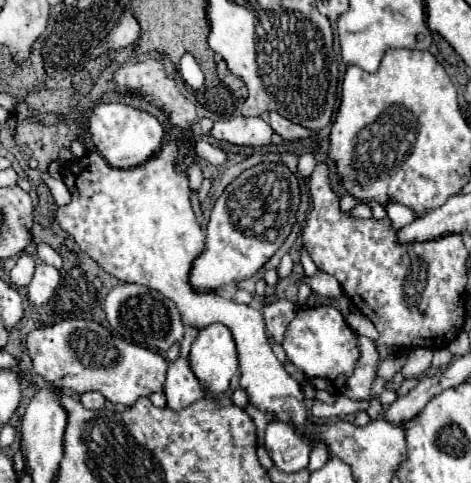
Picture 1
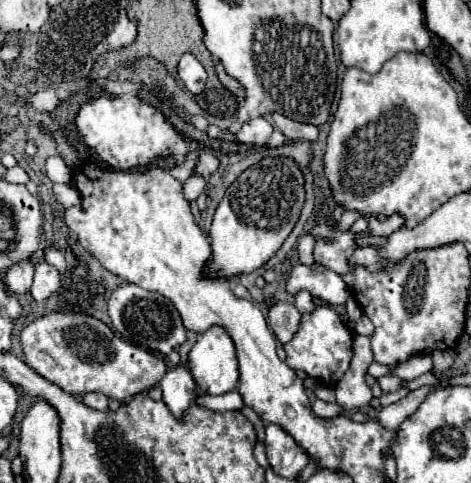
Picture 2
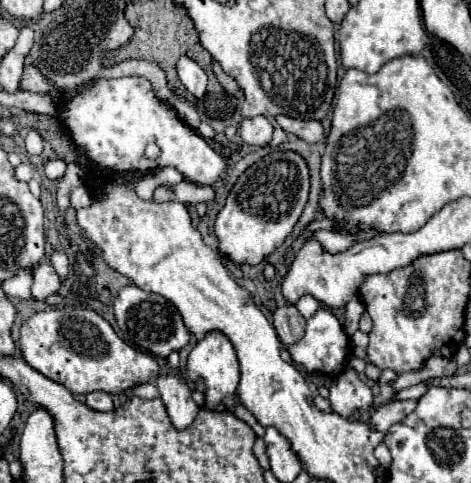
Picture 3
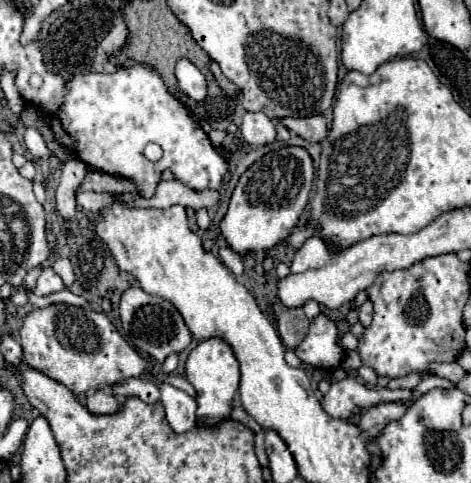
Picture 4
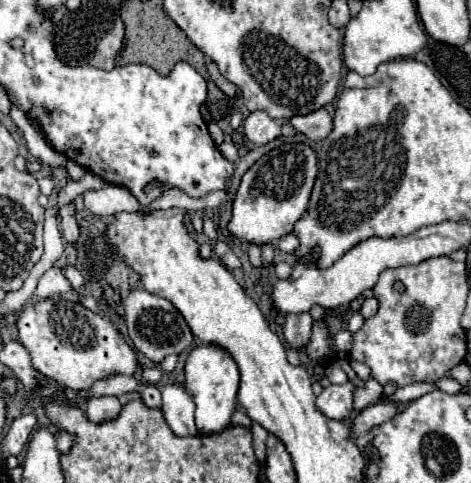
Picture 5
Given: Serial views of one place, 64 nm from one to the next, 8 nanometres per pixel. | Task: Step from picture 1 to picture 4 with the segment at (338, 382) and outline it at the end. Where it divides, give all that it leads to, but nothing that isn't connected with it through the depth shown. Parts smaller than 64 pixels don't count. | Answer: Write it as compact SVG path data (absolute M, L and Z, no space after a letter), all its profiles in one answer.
M324 314L316 316L310 322L308 336L304 338L304 342L300 342L294 348L294 352L302 362L308 362L312 366L328 368L328 370L338 368L342 362L344 350L338 344L336 324Z

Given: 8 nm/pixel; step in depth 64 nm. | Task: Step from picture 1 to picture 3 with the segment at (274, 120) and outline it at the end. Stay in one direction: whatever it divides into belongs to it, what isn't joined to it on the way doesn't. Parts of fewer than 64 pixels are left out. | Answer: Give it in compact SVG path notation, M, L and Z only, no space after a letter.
M278 116L276 120L288 134L296 134L298 138L302 138L310 144L324 140L324 128L322 128L322 122L318 122L318 120L294 120L288 116Z

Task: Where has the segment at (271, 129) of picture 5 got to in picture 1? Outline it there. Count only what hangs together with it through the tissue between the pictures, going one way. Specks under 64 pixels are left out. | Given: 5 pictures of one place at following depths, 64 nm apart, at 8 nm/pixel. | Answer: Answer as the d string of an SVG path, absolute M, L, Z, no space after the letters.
M232 118L218 120L210 132L216 140L226 140L238 146L266 146L270 144L270 136L274 130L264 118Z

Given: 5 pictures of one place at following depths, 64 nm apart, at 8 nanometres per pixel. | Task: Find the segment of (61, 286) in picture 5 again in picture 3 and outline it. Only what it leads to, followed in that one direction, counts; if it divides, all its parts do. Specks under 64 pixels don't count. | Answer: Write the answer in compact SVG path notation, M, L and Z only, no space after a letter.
M42 260L42 262L34 268L32 276L34 276L32 296L34 296L36 300L44 300L46 296L50 296L50 294L54 294L54 292L60 290L60 278L58 278L56 270L52 268L52 264L50 264L48 260Z

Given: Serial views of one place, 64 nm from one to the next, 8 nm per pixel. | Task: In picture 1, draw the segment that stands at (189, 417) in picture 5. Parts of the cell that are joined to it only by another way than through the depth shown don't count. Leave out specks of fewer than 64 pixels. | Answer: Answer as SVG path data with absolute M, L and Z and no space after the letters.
M178 358L168 366L164 394L166 394L166 404L172 410L182 410L192 402L204 398L204 388L200 386L194 372L190 370L188 360Z

